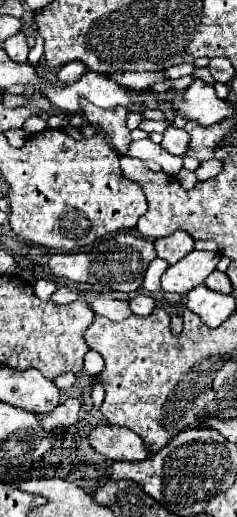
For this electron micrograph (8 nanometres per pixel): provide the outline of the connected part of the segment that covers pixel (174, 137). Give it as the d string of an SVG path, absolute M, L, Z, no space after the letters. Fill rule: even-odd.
M168 126L164 132L162 148L174 156L184 156L184 152L188 150L188 140L190 140L190 136L186 134L186 130L176 128L176 126Z

